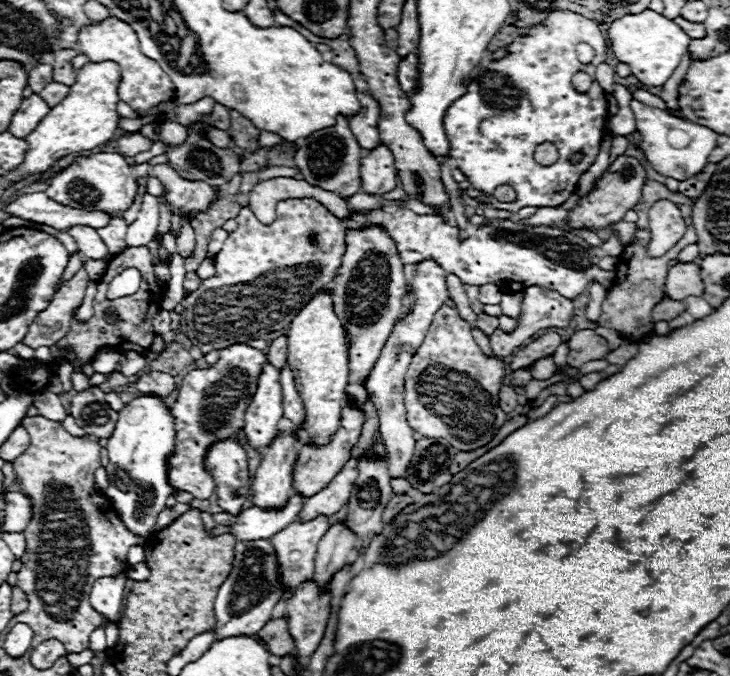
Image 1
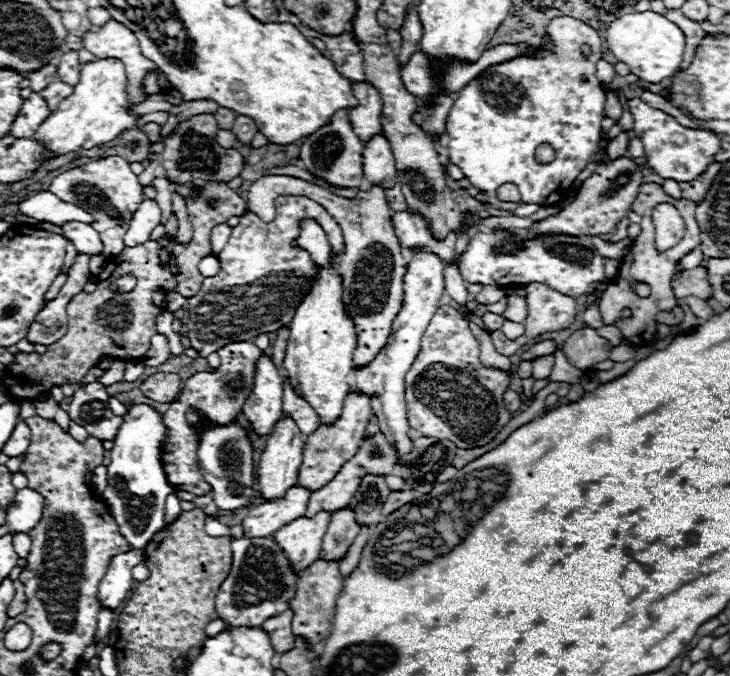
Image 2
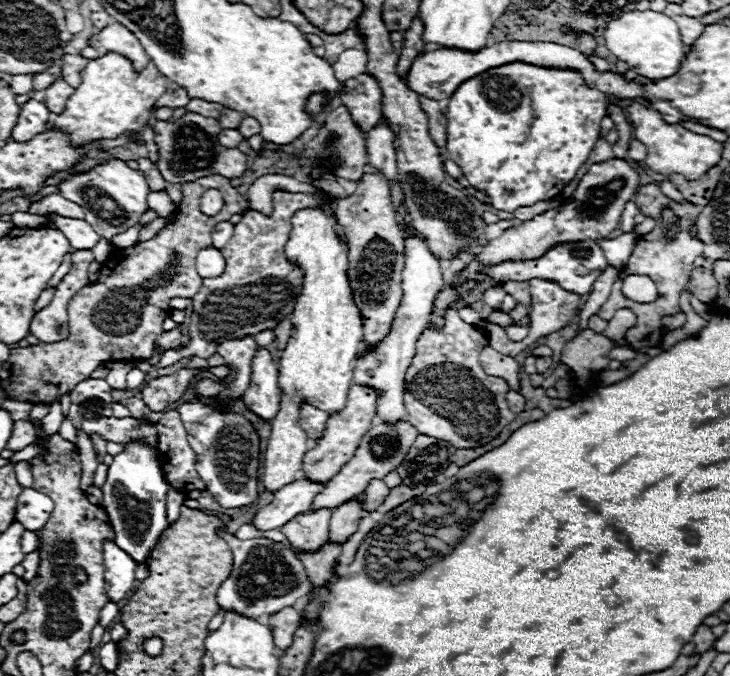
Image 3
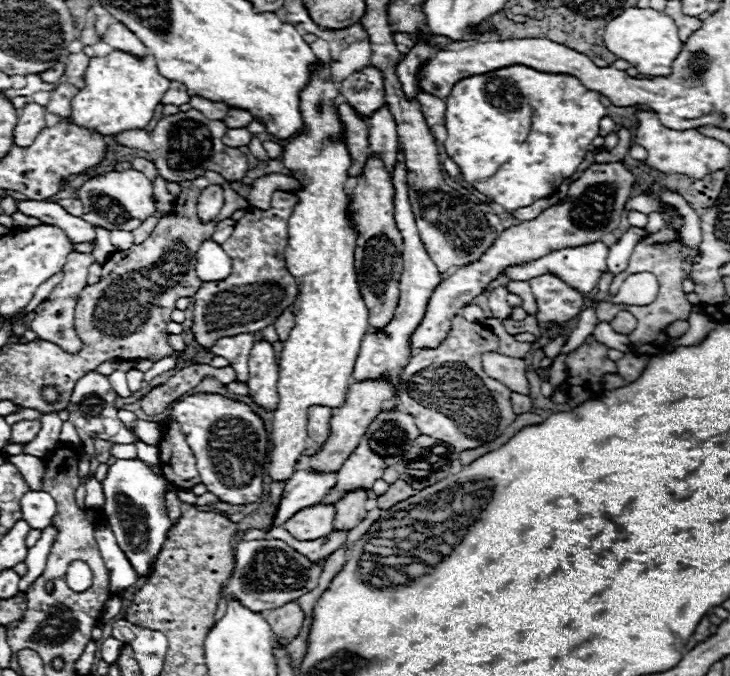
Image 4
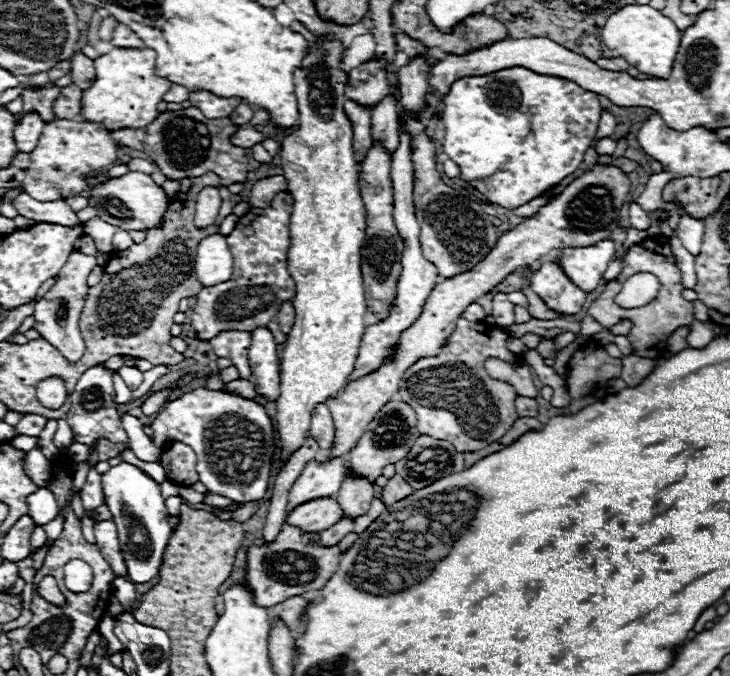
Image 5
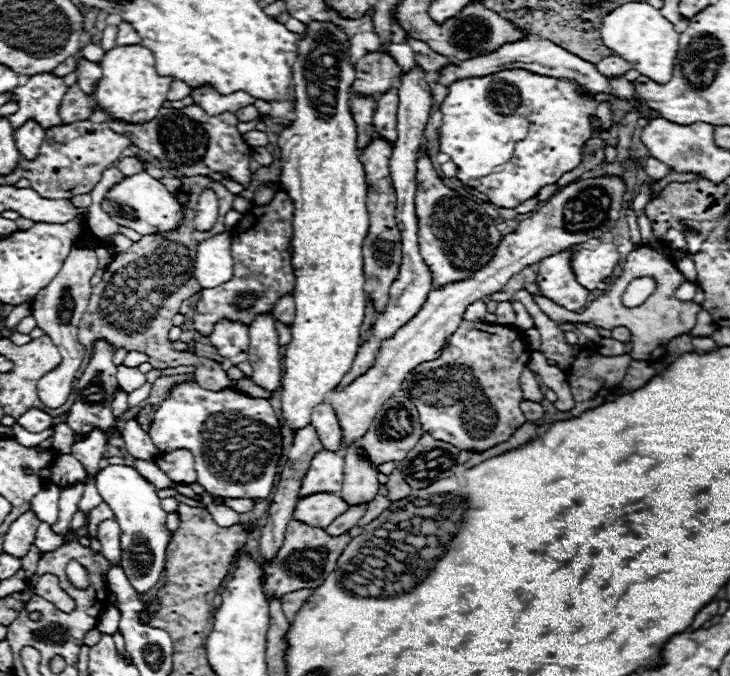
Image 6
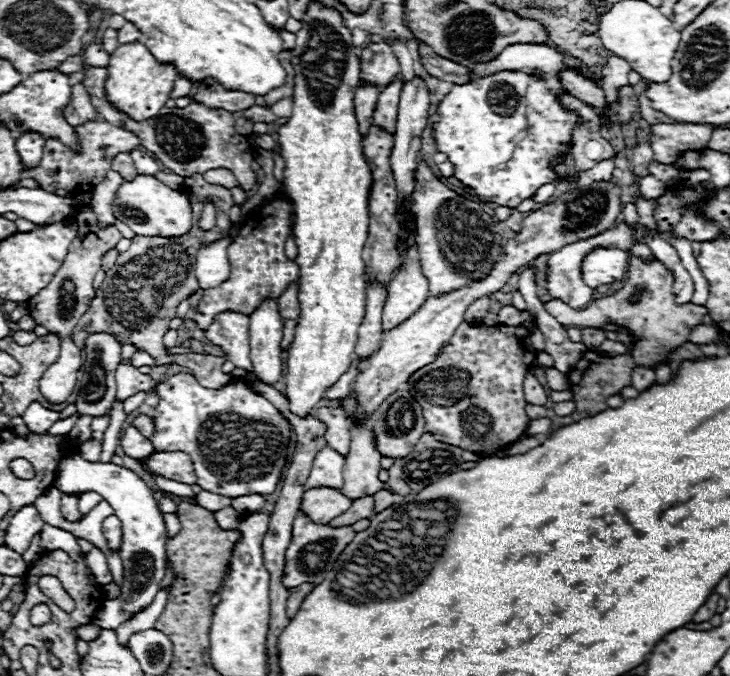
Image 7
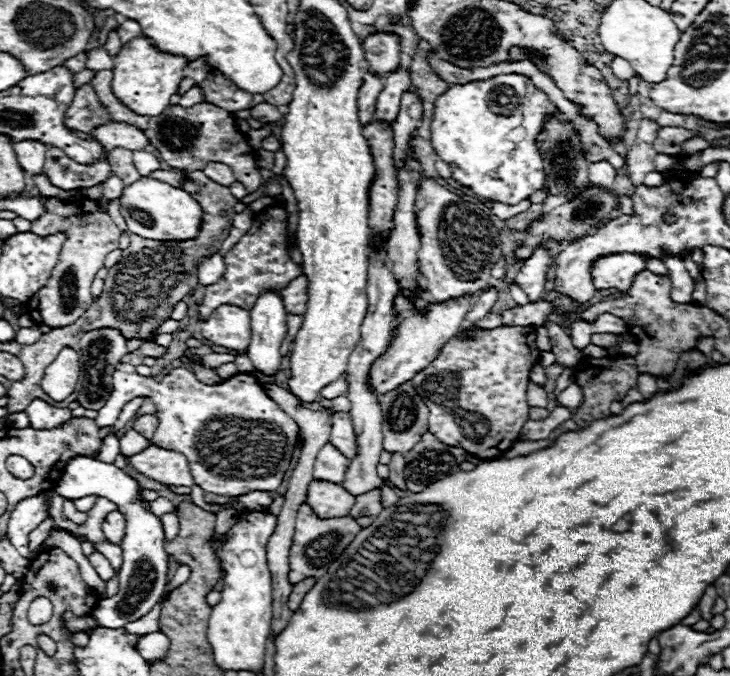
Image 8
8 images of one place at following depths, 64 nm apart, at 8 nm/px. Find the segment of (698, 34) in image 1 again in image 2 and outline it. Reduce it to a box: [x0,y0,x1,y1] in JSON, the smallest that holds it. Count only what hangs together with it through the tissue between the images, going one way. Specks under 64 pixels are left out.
[666,10,706,70]

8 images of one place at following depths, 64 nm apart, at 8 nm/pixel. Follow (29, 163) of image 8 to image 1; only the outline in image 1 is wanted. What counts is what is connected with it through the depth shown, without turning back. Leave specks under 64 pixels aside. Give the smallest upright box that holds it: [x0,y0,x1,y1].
[8,94,50,138]

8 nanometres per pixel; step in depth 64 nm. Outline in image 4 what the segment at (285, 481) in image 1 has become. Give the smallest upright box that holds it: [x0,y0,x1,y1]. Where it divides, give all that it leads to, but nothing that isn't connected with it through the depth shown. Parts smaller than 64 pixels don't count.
[266,60,368,480]

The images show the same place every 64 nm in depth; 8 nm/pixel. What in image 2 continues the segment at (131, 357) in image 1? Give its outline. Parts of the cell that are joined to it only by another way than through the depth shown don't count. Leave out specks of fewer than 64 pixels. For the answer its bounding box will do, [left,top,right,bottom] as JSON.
[124,358,145,382]

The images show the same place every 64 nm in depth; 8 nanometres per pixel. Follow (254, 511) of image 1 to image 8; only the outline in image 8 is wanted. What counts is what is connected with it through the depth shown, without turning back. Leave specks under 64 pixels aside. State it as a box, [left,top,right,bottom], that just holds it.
[314,442,348,482]

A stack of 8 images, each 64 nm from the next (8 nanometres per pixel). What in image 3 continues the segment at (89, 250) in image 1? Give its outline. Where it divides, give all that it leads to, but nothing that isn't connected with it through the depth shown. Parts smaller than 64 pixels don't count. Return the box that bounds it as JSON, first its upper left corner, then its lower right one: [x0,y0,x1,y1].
[48,214,98,250]

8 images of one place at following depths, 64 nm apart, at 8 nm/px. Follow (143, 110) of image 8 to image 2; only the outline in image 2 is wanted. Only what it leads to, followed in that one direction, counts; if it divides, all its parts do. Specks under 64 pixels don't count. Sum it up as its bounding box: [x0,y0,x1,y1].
[34,58,162,156]

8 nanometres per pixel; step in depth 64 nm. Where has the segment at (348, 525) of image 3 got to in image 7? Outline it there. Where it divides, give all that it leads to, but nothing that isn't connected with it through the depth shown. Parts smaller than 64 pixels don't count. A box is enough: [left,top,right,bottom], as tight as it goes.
[340,424,386,500]

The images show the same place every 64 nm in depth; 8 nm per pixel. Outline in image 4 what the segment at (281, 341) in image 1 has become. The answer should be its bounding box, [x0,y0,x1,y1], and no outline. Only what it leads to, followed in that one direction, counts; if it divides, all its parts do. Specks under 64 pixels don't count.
[274,308,294,342]

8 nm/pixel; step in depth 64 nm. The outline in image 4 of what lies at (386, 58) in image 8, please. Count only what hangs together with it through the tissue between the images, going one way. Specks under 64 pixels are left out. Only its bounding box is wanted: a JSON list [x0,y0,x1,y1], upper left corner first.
[340,66,384,118]

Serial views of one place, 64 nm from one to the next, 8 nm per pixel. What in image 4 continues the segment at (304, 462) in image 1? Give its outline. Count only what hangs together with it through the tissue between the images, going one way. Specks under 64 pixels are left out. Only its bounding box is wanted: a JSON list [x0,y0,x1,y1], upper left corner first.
[308,378,392,472]

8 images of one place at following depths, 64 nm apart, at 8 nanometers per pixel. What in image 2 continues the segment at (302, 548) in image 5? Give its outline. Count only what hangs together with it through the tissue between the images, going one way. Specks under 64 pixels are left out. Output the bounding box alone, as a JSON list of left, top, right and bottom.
[206,518,298,626]

